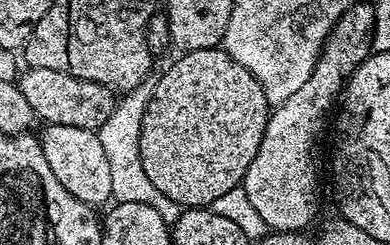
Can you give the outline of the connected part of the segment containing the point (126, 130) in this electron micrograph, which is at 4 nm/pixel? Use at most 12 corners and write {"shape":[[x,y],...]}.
{"shape":[[151,66],[117,100],[97,135],[112,199],[149,205],[166,224],[182,208],[148,180],[140,124],[164,69]]}

